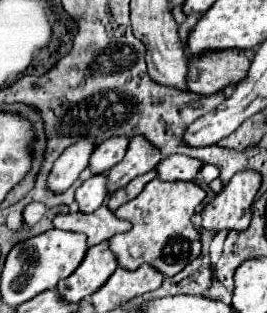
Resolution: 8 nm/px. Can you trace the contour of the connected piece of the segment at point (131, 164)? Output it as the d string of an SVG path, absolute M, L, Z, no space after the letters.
M142 136L132 138L124 160L120 164L116 164L106 176L108 178L108 182L106 182L108 196L112 196L116 190L124 188L136 176L154 170L160 160L162 160L162 154L158 148L148 144Z

